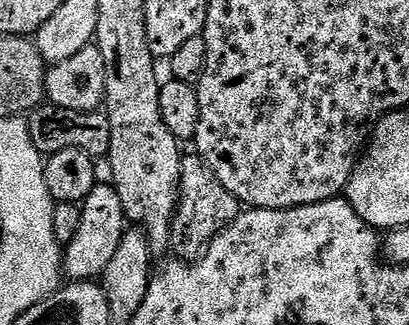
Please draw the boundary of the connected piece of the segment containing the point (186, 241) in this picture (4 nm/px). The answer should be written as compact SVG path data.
M197 154L182 157L182 187L178 198L178 210L170 227L170 248L177 259L193 262L206 251L218 235L236 222L240 215L240 205L236 197L216 178L216 174Z

